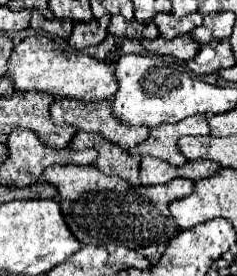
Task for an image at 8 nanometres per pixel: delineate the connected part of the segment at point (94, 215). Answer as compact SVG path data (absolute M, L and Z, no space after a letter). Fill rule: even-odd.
M51 165L45 169L43 179L51 181L51 185L59 189L63 217L71 233L85 245L103 245L111 241L119 243L125 237L127 241L123 241L123 245L129 249L165 245L179 233L179 227L169 211L169 203L193 193L193 181L183 177L163 185L133 187L121 177L101 173L95 165ZM153 237L159 237L159 241L151 241Z

